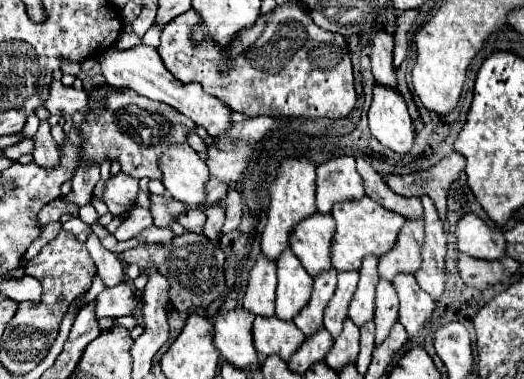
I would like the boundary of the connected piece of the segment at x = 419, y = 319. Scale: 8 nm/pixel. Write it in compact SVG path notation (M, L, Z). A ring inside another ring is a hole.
M398 275L392 285L396 287L400 299L400 323L406 327L408 337L414 339L428 325L434 311L434 301L418 287L412 275Z

